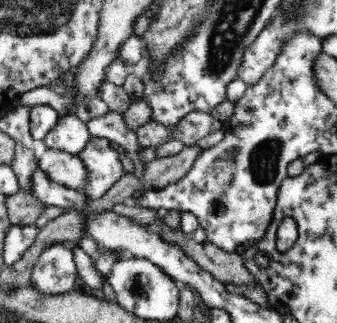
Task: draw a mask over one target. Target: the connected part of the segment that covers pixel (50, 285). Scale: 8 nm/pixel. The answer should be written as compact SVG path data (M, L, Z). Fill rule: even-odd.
M52 244L39 255L32 267L31 286L44 296L72 291L79 276L70 245Z

